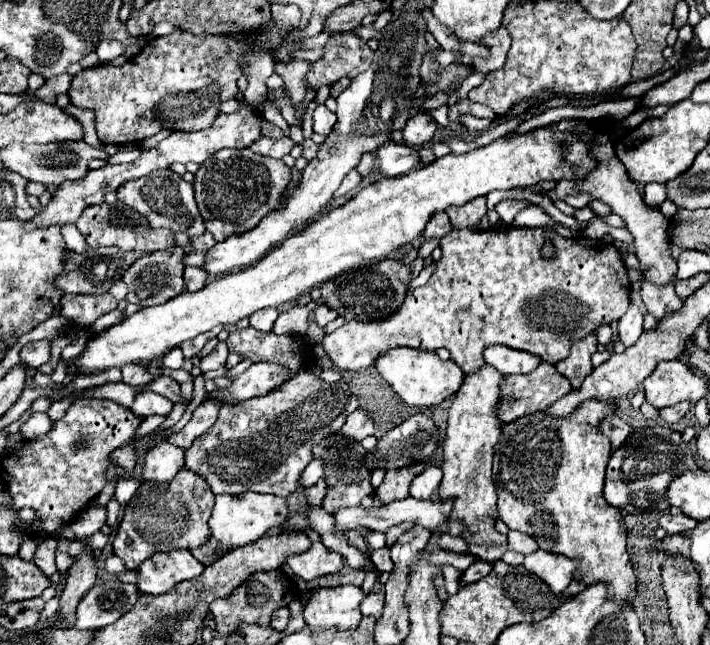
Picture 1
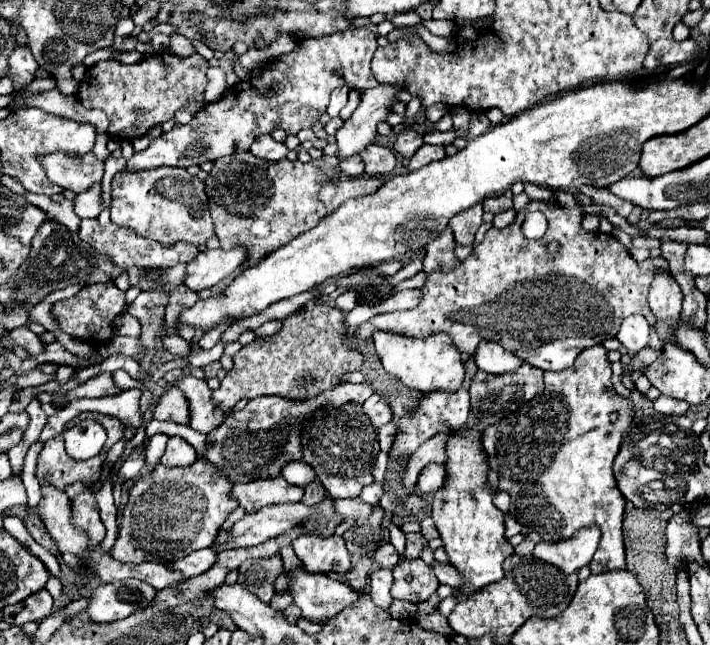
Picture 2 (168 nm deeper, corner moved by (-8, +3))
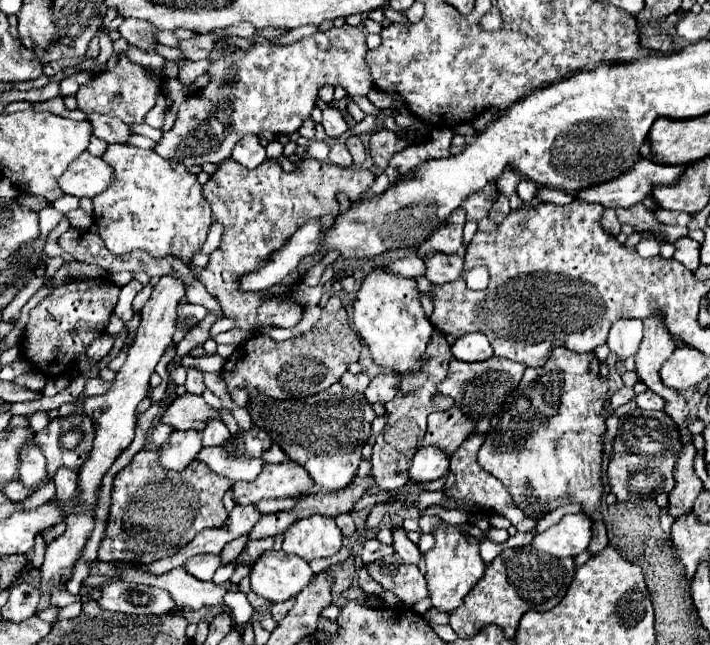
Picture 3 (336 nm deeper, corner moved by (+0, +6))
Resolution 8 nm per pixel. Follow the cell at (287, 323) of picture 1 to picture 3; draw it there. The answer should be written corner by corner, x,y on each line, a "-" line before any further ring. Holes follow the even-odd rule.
418,256
400,258
400,260
392,262
392,264
388,264
388,268
390,268
394,274
402,274
402,276
410,276
410,278
424,276
424,260
418,258

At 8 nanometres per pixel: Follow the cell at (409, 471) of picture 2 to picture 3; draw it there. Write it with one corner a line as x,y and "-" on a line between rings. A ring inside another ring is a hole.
458,406
428,416
428,430
420,446
438,446
452,454
476,430
476,422
468,420

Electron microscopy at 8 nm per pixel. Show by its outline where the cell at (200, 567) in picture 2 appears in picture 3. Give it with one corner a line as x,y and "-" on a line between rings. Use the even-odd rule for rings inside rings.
200,554
200,556
194,556
190,558
186,564
184,564
184,570
190,572
192,576
196,576
198,580
212,580
214,572
220,568
220,556
214,556
214,554

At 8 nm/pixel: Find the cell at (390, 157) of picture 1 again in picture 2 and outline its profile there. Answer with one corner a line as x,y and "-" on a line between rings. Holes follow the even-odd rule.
422,145
412,157
412,165
414,165
414,169
420,169
420,167
424,167
432,161
440,161
444,157
446,157
446,153
444,153
442,145

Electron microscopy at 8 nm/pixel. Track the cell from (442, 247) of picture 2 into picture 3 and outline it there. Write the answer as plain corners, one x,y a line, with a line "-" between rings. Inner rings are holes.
434,254
424,262
426,262
426,278
438,286
456,280
464,272
464,258
460,258
458,254
450,254
450,256

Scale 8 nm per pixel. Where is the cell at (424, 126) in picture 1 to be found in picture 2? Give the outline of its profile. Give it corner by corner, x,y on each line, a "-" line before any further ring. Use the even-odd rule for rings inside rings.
408,129
408,131
400,133
394,141
394,149
406,159
410,159
422,145
424,145
424,133
414,131
414,129

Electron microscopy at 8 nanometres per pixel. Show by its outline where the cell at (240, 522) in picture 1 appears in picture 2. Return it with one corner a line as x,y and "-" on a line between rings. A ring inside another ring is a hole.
284,477
258,479
250,483
236,483
232,487
232,497
246,513
256,513
266,505
278,503
298,503
304,495
302,487
290,485

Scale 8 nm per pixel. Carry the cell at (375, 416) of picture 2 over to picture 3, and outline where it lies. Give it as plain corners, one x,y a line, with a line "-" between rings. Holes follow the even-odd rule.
386,372
386,374
372,378
370,386
364,392
366,400
370,404
376,404
376,402
386,404
388,400
392,400
396,396
396,392
400,388
400,378
402,378
402,374
396,374
396,372

